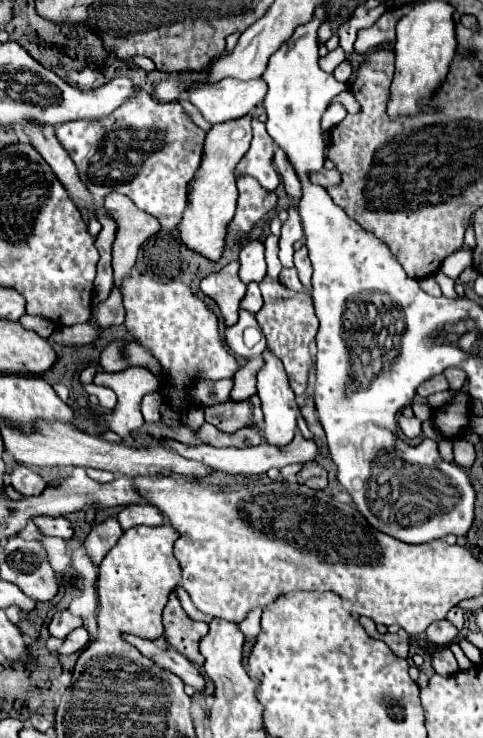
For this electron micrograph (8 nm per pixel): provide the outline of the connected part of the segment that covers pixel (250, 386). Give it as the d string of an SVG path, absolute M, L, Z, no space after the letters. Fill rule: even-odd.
M255 357L251 361L245 363L245 367L241 367L237 373L235 373L235 387L231 389L231 399L233 401L243 401L243 399L249 399L257 393L257 371L261 367L261 357Z

